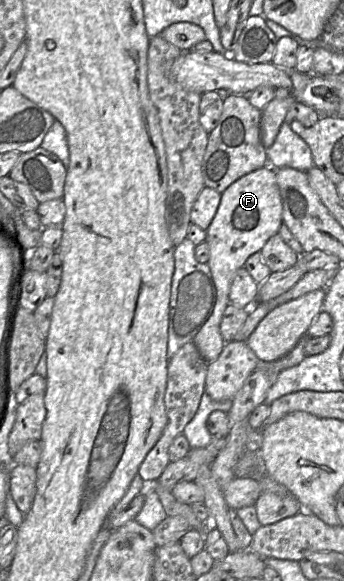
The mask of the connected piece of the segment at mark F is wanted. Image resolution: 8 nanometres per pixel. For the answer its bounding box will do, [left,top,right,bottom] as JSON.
[192,165,283,363]

